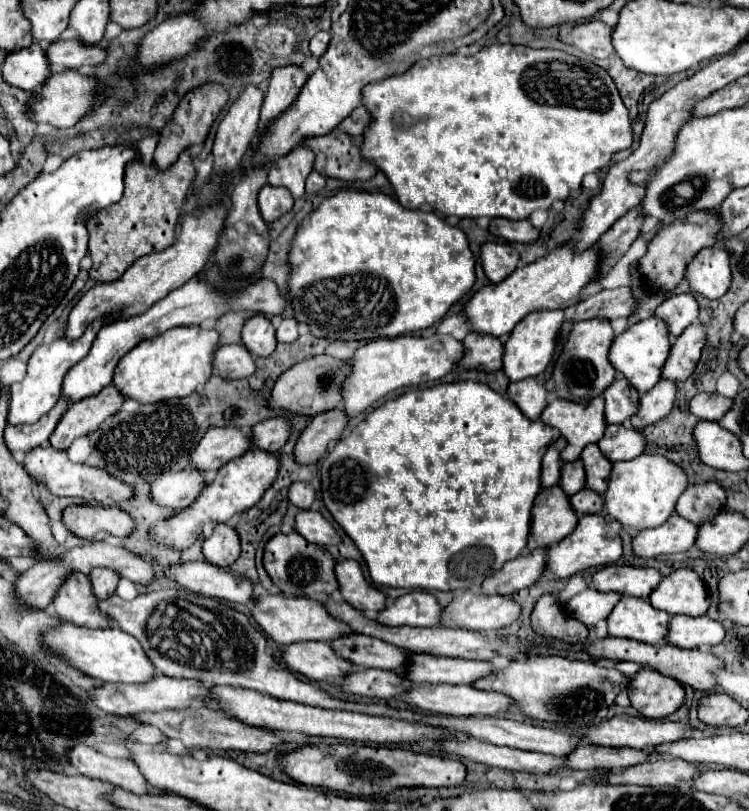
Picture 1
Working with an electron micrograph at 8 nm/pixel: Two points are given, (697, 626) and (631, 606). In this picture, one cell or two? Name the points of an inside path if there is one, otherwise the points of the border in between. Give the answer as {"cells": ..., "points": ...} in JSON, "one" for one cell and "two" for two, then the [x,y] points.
{"cells":"two","points":[[667,642],[666,637],[668,636],[668,631],[670,628],[671,616]]}

